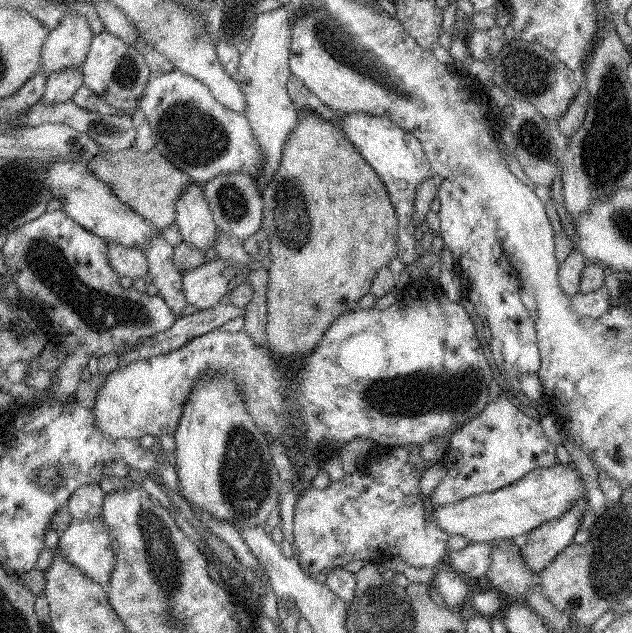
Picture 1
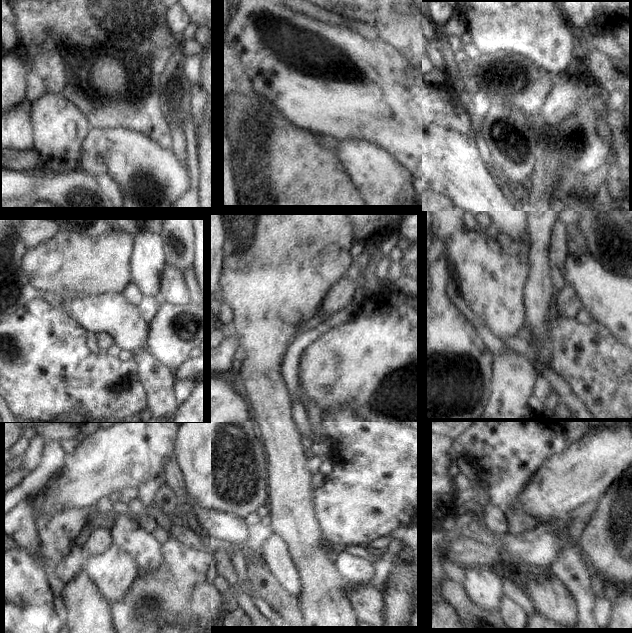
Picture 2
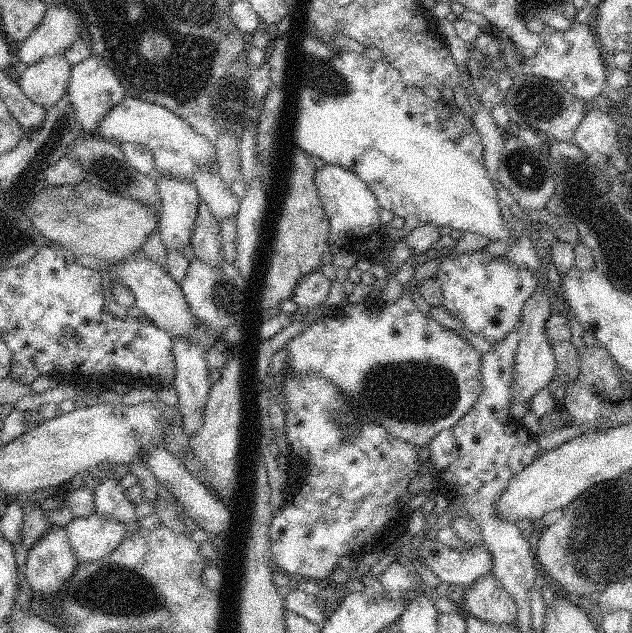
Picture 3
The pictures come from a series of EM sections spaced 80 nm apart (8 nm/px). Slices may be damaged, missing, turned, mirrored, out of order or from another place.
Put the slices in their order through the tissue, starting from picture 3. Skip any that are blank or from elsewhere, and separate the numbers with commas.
3, 2, 1

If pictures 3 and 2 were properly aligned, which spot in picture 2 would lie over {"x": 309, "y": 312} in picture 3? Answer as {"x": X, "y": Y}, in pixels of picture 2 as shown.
{"x": 334, "y": 316}

